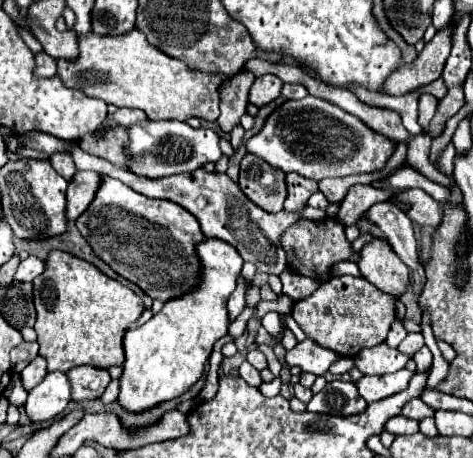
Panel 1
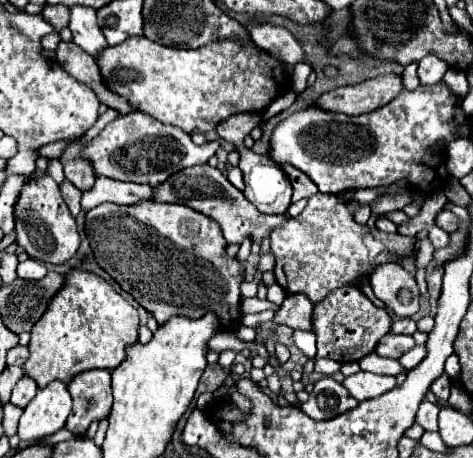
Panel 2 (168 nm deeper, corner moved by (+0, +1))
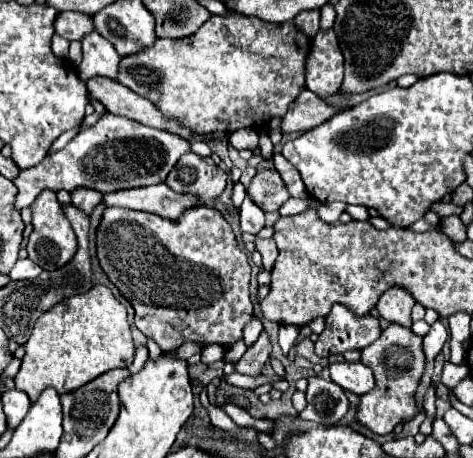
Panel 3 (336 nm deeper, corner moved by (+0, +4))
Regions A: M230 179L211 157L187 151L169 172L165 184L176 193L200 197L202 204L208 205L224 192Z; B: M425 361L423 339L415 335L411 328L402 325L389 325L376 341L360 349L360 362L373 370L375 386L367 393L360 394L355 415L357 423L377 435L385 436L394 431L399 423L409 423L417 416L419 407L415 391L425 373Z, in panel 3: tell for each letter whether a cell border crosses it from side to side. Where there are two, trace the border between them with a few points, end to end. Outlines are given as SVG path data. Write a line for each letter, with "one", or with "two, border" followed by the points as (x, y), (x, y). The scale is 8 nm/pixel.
A: one
B: one

